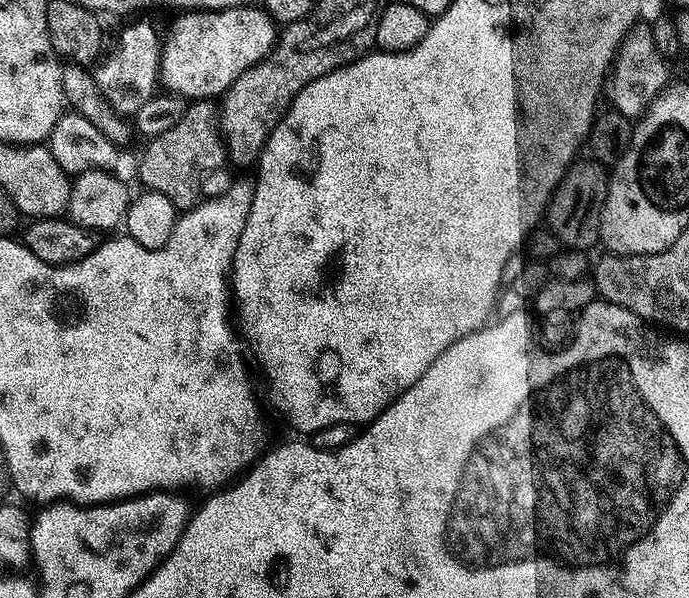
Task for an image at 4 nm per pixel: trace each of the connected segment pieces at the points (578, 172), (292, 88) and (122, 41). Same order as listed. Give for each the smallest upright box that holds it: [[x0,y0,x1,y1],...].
[[546,159,609,250],[218,58,298,169],[94,20,162,114]]

